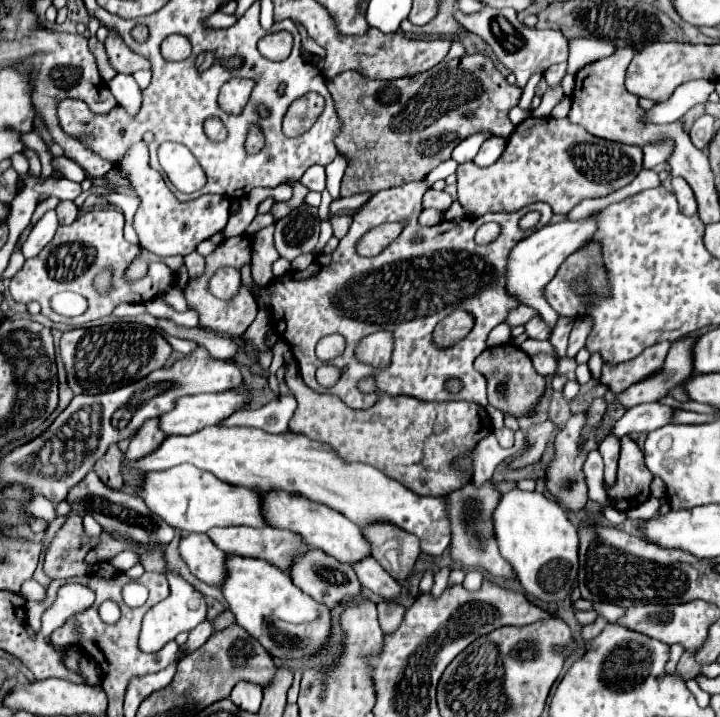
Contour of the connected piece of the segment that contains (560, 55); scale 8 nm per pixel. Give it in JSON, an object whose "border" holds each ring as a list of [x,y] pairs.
{"border":[[[486,7],[472,15],[464,15],[462,11],[458,11],[456,17],[462,25],[466,25],[468,31],[480,35],[492,47],[498,61],[516,75],[518,87],[524,87],[534,73],[544,73],[548,67],[568,59],[568,39],[560,31],[532,29],[532,27],[520,25],[520,17],[514,9]]]}

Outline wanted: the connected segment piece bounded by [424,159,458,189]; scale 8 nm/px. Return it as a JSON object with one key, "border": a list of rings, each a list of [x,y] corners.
{"border":[[[449,159],[441,163],[438,167],[436,167],[425,177],[424,181],[426,181],[426,185],[428,185],[428,189],[432,188],[432,185],[437,180],[444,180],[449,175],[454,174],[456,172],[457,167],[458,167],[458,163],[453,159]]]}

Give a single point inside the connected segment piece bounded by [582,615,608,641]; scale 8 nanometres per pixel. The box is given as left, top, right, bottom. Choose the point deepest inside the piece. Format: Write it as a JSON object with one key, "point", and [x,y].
{"point":[590,631]}

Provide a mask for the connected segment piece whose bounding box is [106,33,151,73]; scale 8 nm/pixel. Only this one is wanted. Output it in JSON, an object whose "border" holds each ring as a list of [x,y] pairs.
{"border":[[[108,33],[106,53],[108,53],[110,65],[118,73],[134,73],[134,71],[151,68],[150,62],[147,59],[136,55],[134,51],[130,51],[124,41],[120,41],[120,37],[114,35],[114,33]]]}

